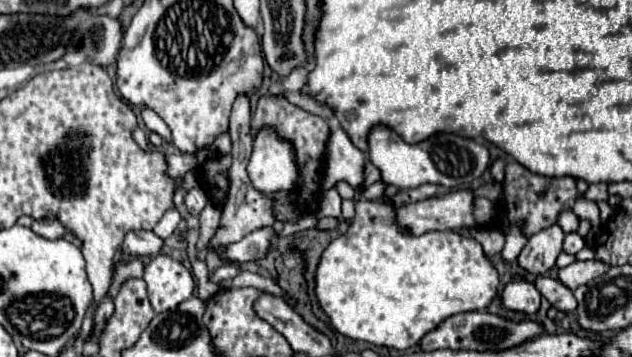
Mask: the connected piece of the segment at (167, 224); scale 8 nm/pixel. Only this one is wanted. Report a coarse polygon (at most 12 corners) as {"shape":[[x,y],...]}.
{"shape":[[176,208],[168,210],[154,232],[168,238],[182,220]]}

